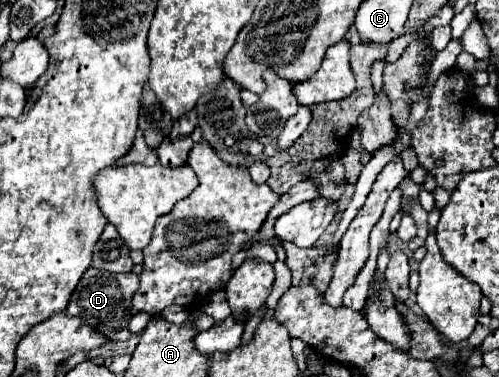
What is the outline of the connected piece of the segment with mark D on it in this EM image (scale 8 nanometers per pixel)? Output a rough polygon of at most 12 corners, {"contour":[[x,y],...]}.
{"contour":[[89,268],[65,314],[107,340],[131,338],[139,278]]}

